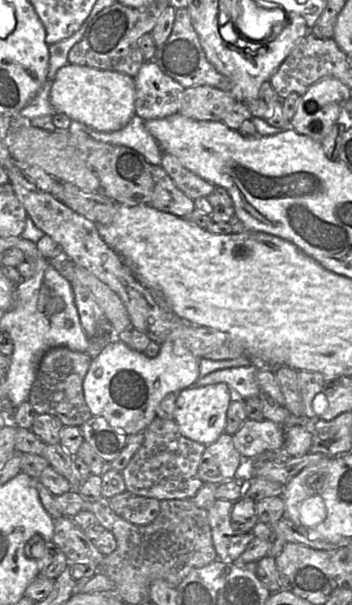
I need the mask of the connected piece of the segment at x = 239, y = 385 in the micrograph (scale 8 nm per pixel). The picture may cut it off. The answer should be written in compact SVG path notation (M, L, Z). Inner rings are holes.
M255 365L233 367L215 370L199 378L191 387L201 387L210 384L225 383L233 398L247 399L258 397L257 368Z

